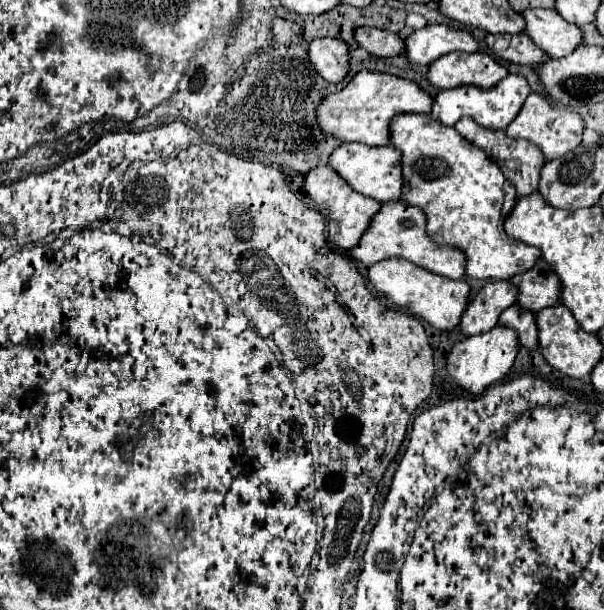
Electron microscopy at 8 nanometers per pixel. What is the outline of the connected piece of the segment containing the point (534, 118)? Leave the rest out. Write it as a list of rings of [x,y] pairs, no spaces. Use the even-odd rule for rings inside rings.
[[[532,92],[526,98],[520,114],[506,128],[506,136],[514,138],[514,140],[518,140],[518,138],[528,140],[528,142],[536,144],[542,150],[546,160],[556,160],[556,158],[568,154],[570,150],[574,150],[582,142],[582,130],[584,130],[584,122],[582,122],[582,118],[578,114],[574,114],[570,110],[556,108],[556,106],[548,104],[540,94]]]

